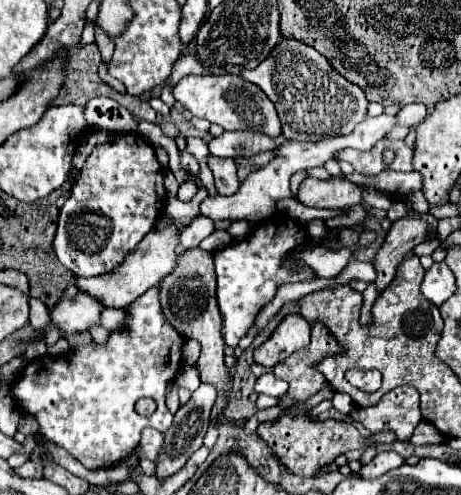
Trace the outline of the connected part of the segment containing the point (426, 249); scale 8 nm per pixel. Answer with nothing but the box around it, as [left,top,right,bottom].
[412,238,443,256]

